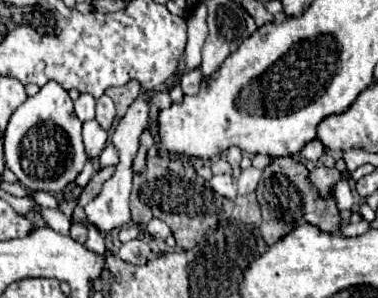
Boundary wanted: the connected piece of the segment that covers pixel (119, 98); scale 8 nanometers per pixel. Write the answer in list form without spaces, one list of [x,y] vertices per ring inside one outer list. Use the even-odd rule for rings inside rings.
[[[127,82],[125,86],[117,86],[117,88],[109,88],[105,94],[109,94],[117,106],[117,118],[123,118],[123,114],[127,112],[127,108],[133,104],[133,100],[139,96],[141,86],[139,82]]]

